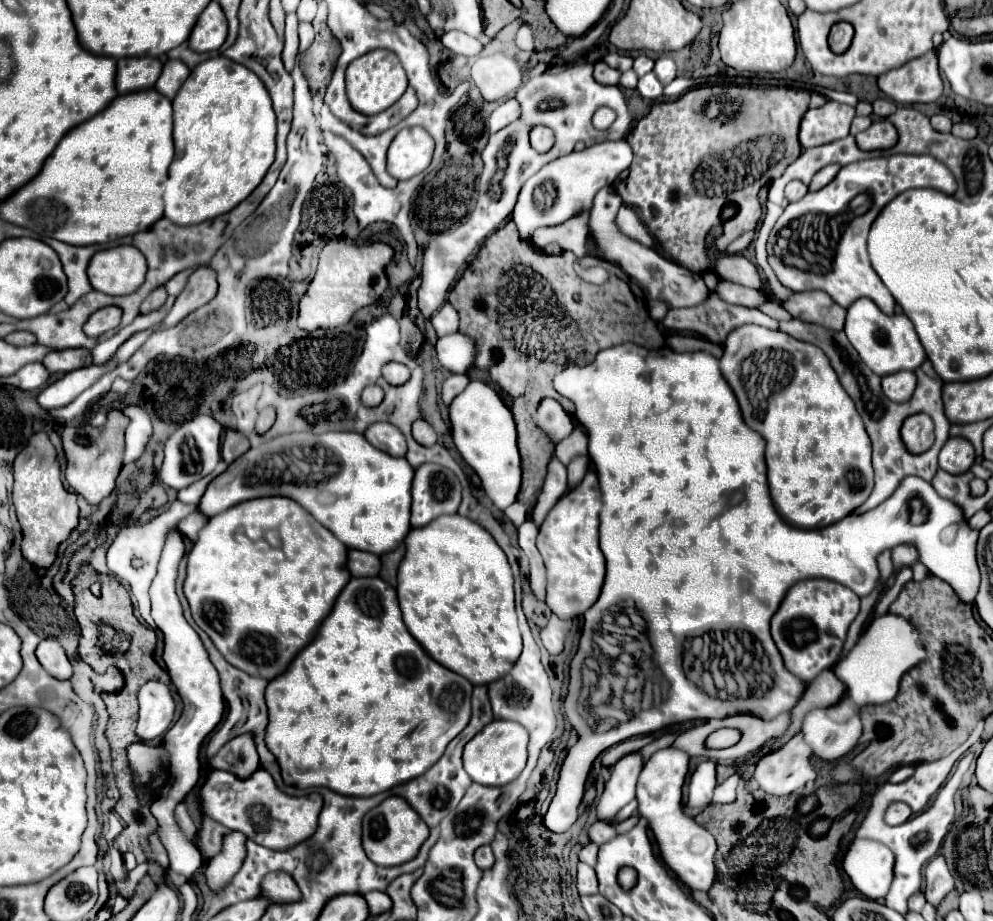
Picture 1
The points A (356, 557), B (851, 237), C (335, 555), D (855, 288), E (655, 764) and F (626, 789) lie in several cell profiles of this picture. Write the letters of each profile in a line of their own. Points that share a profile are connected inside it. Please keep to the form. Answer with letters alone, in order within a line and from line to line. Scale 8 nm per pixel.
A
B D
C
E
F

